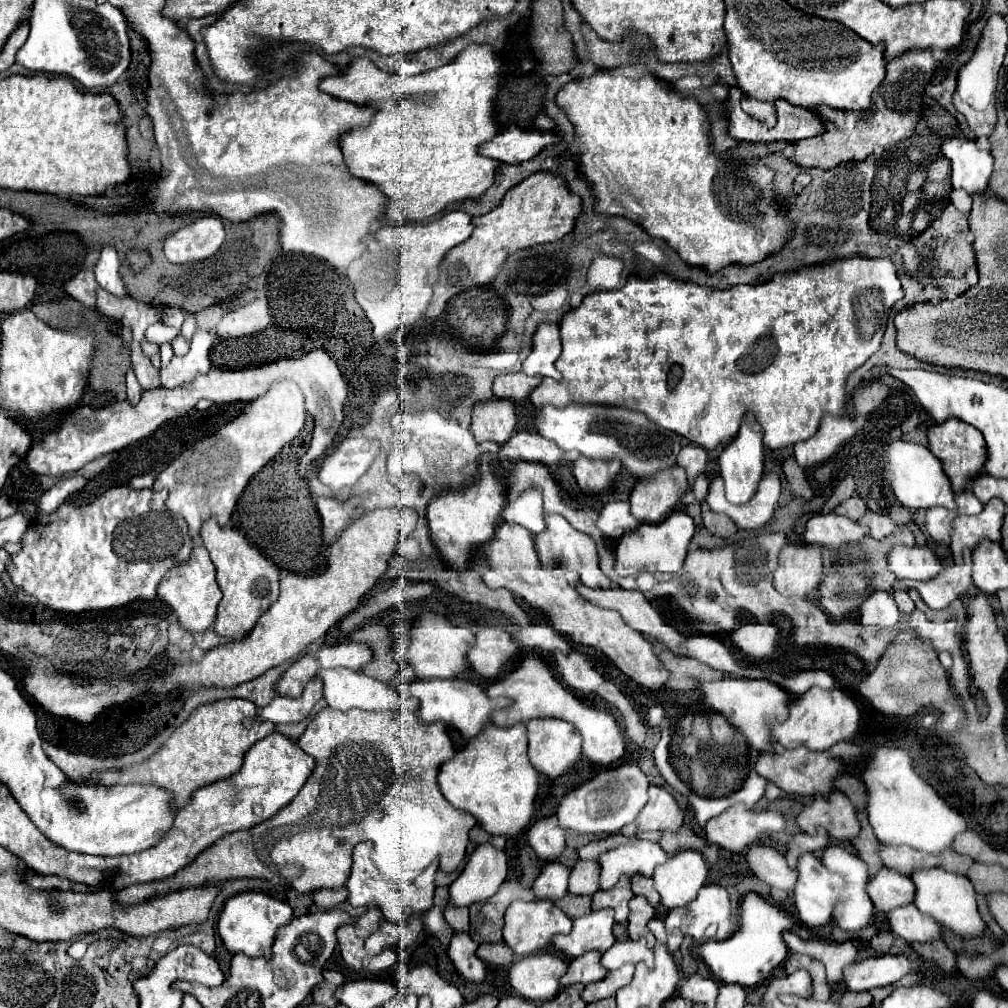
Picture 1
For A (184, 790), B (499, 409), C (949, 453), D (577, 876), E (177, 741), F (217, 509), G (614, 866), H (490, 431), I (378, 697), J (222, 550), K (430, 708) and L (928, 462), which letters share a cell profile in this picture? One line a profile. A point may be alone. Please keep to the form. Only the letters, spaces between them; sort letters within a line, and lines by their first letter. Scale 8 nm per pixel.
A E
B H
C
D
F
G
I
J
K
L

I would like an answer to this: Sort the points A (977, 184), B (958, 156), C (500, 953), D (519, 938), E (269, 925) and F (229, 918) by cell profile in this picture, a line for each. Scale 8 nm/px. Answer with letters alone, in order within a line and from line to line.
A B
C
D
E F

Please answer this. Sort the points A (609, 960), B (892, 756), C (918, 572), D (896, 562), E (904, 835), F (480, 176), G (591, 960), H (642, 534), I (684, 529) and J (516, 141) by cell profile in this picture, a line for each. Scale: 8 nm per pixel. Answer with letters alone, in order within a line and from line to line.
A
B E
C D
F
G
H I
J

